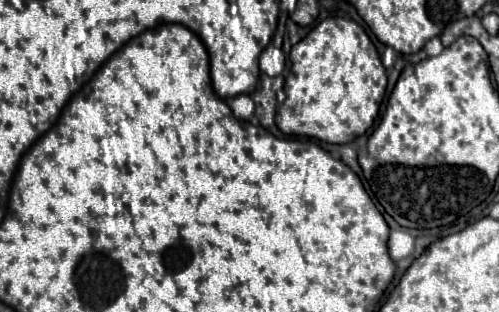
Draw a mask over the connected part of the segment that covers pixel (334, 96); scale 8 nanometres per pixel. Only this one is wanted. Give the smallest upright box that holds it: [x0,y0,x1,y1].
[276,17,386,145]

